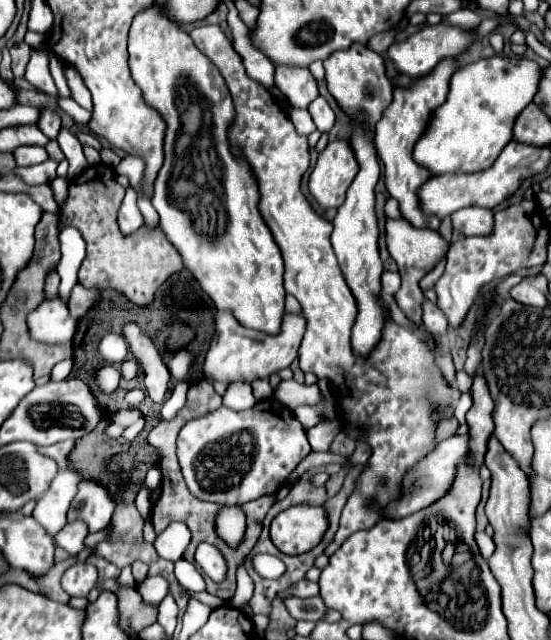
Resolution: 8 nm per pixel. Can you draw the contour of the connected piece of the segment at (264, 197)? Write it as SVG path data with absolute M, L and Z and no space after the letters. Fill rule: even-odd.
M199 26L191 32L191 38L195 46L219 68L233 96L235 120L229 126L229 146L231 152L233 146L239 150L257 178L261 218L269 226L285 260L285 290L299 300L307 320L305 336L299 346L301 370L329 380L341 418L345 416L351 424L363 424L365 432L361 438L373 450L353 496L343 508L339 530L325 548L337 550L353 532L371 528L381 520L379 512L369 508L367 502L371 502L373 496L381 504L397 498L407 470L435 448L435 424L431 410L457 400L461 392L447 386L423 340L419 340L413 330L395 324L391 318L385 324L381 342L371 352L373 356L361 360L351 352L349 336L357 316L357 304L345 278L341 276L329 242L333 224L319 216L301 192L301 178L311 160L307 136L297 134L293 122L287 112L281 110L277 100L259 82L245 74L241 58L219 26Z

